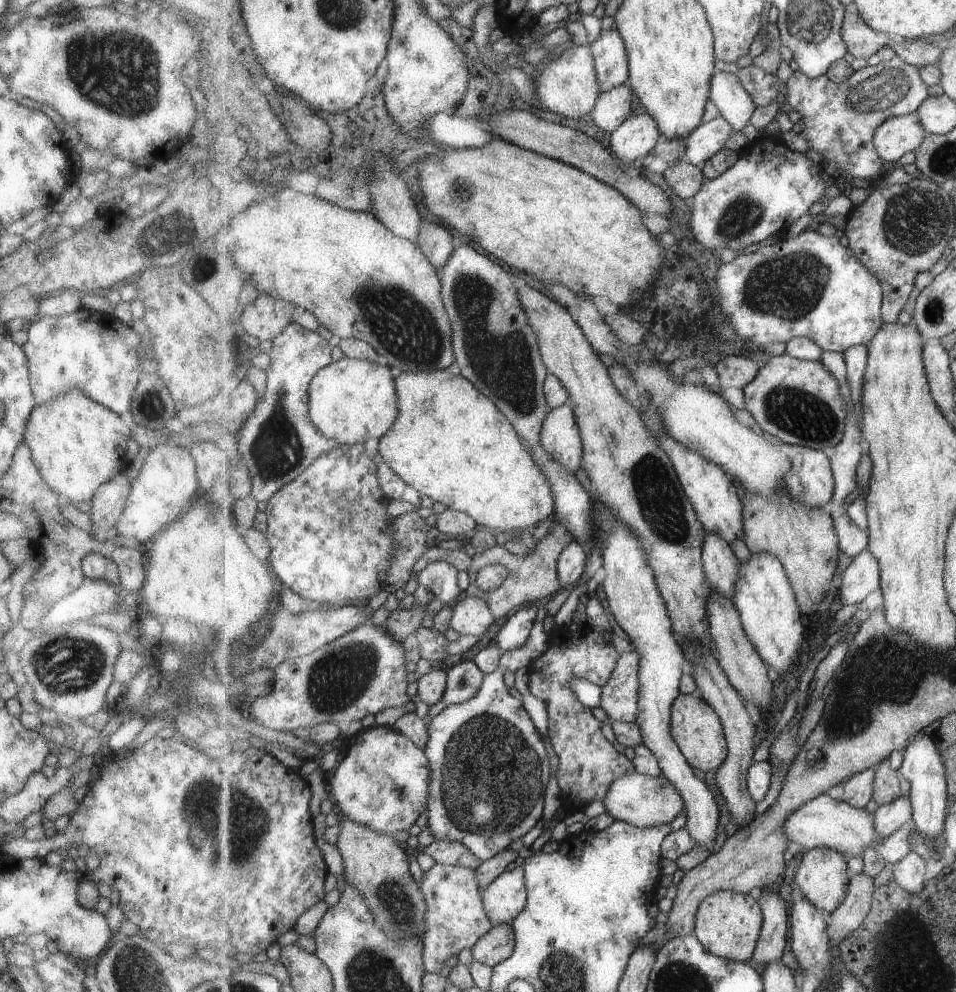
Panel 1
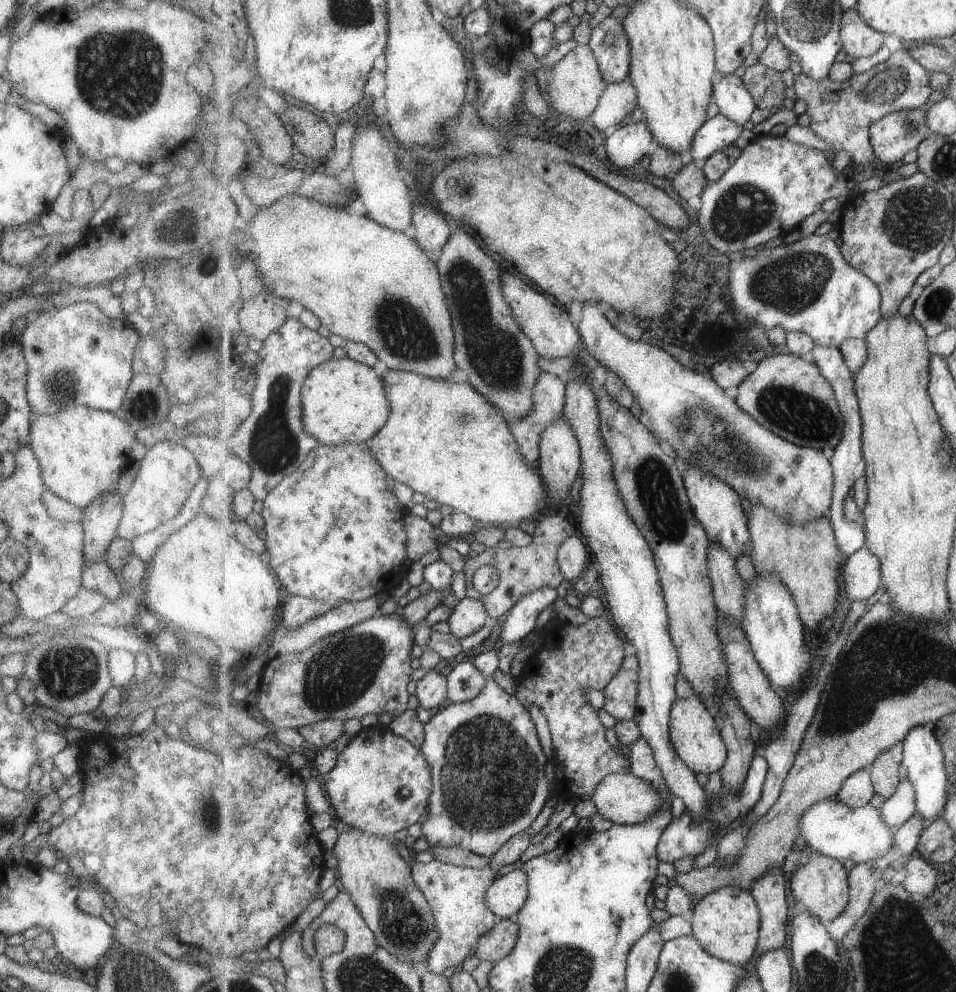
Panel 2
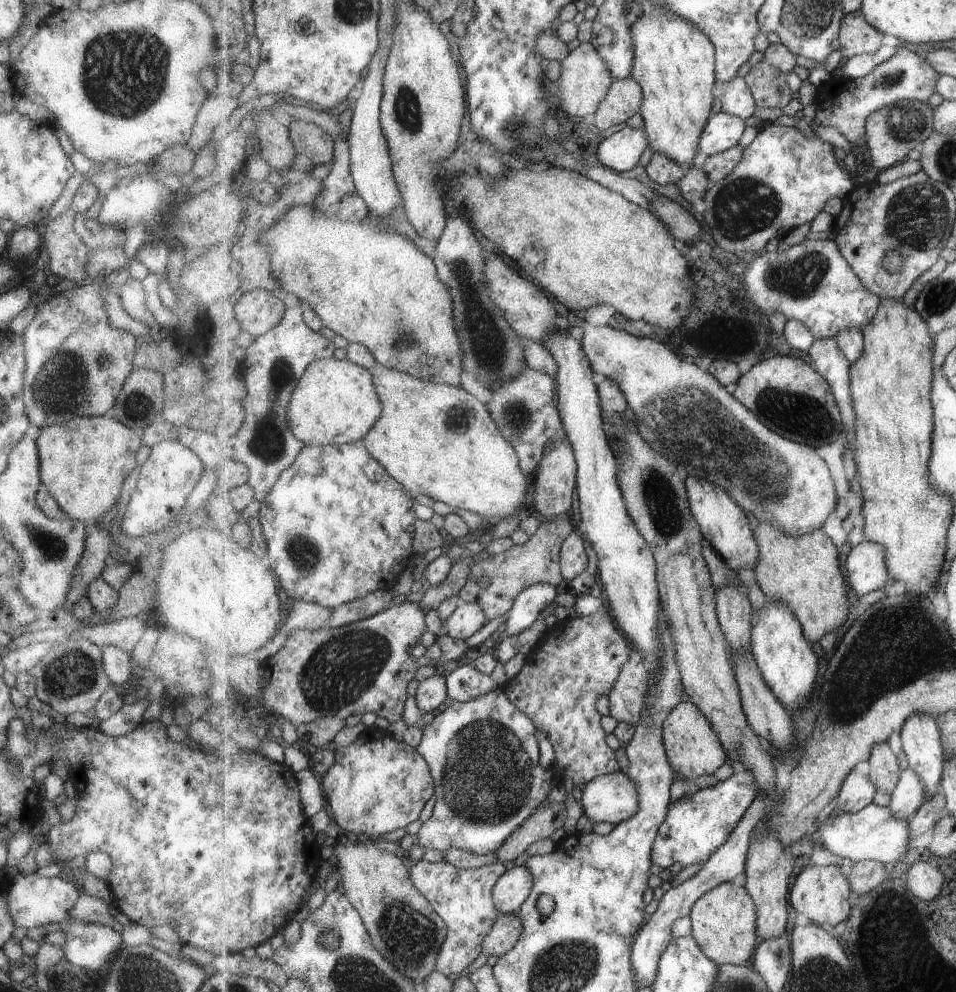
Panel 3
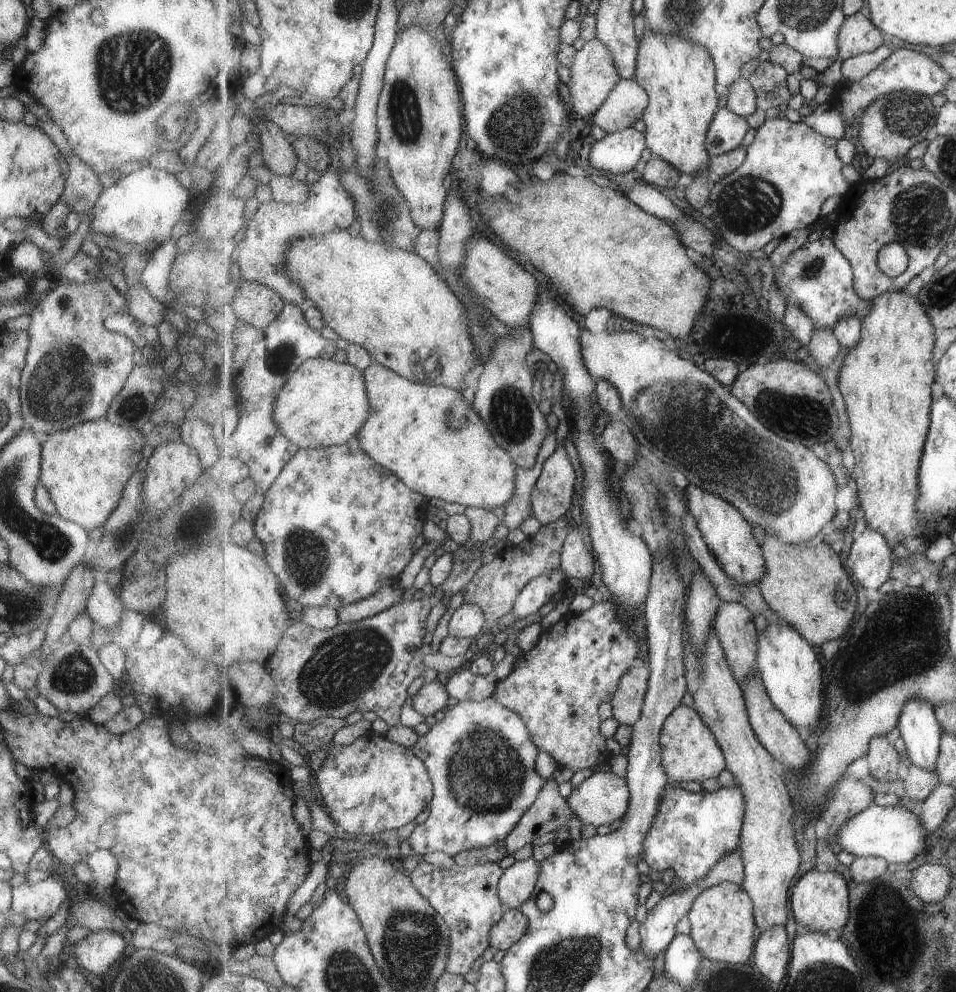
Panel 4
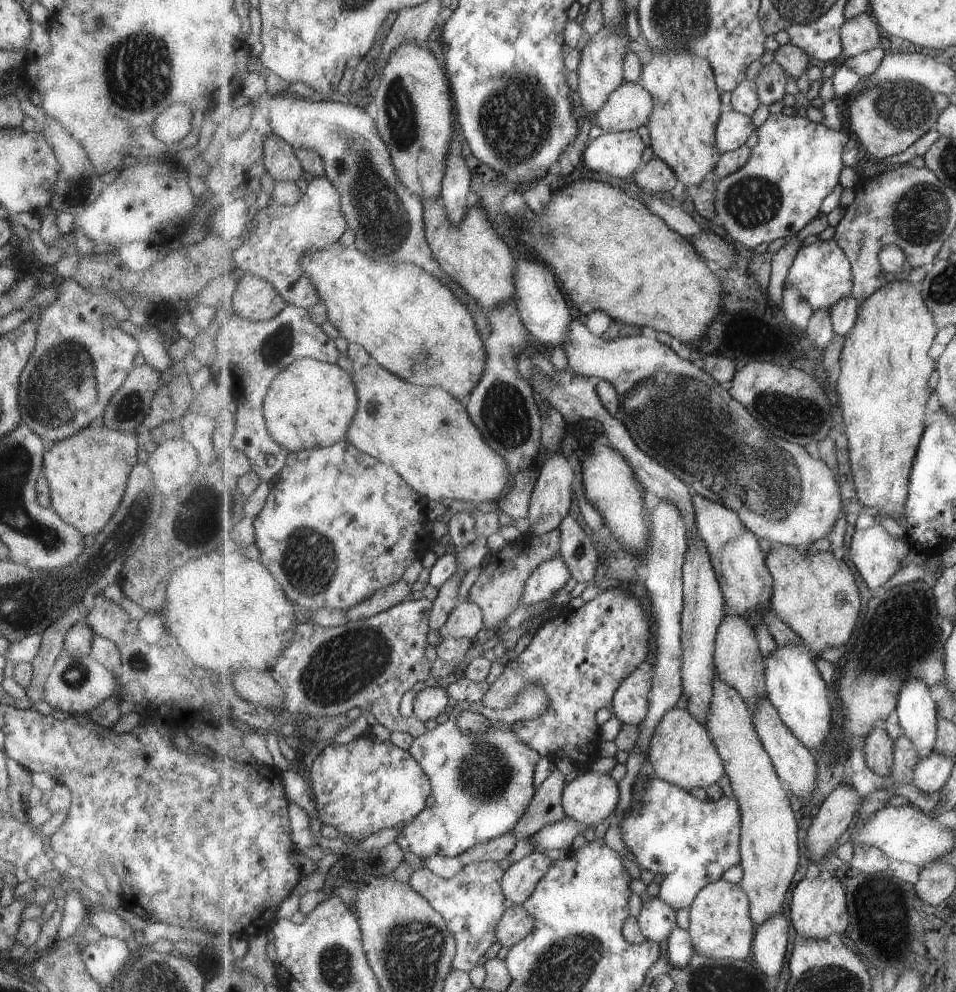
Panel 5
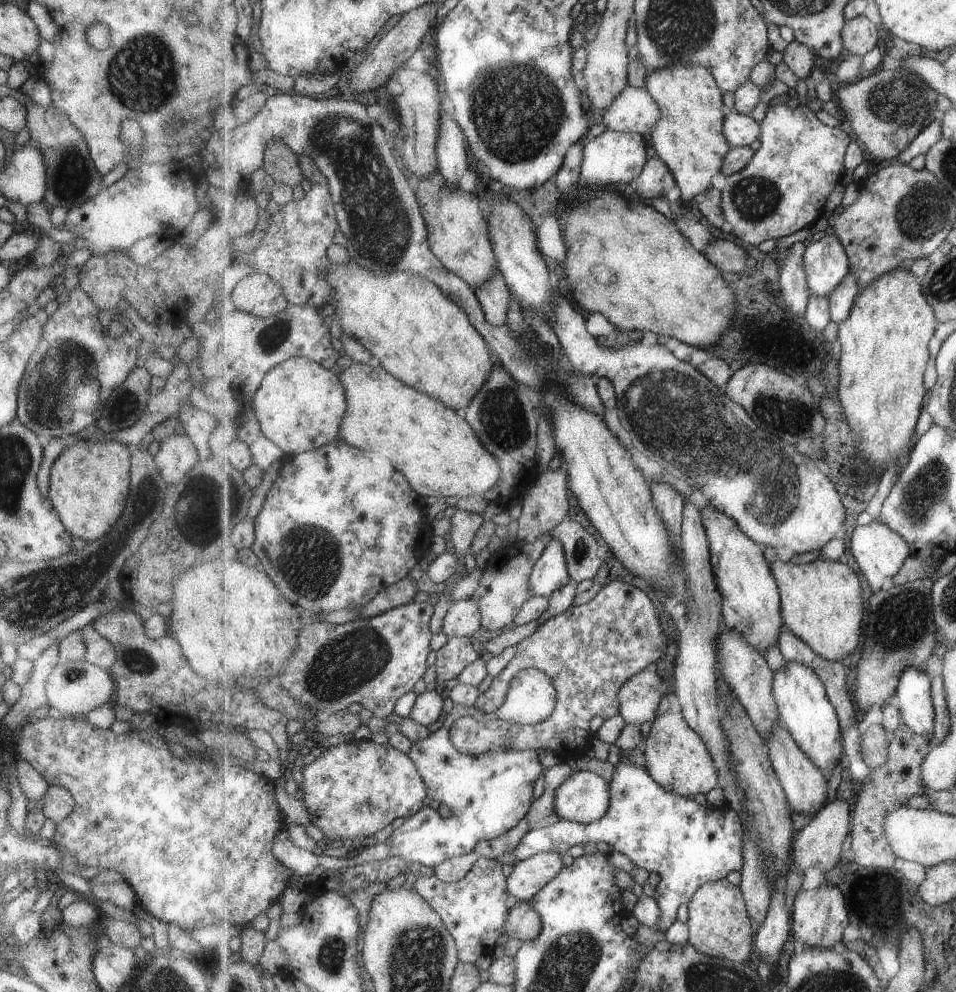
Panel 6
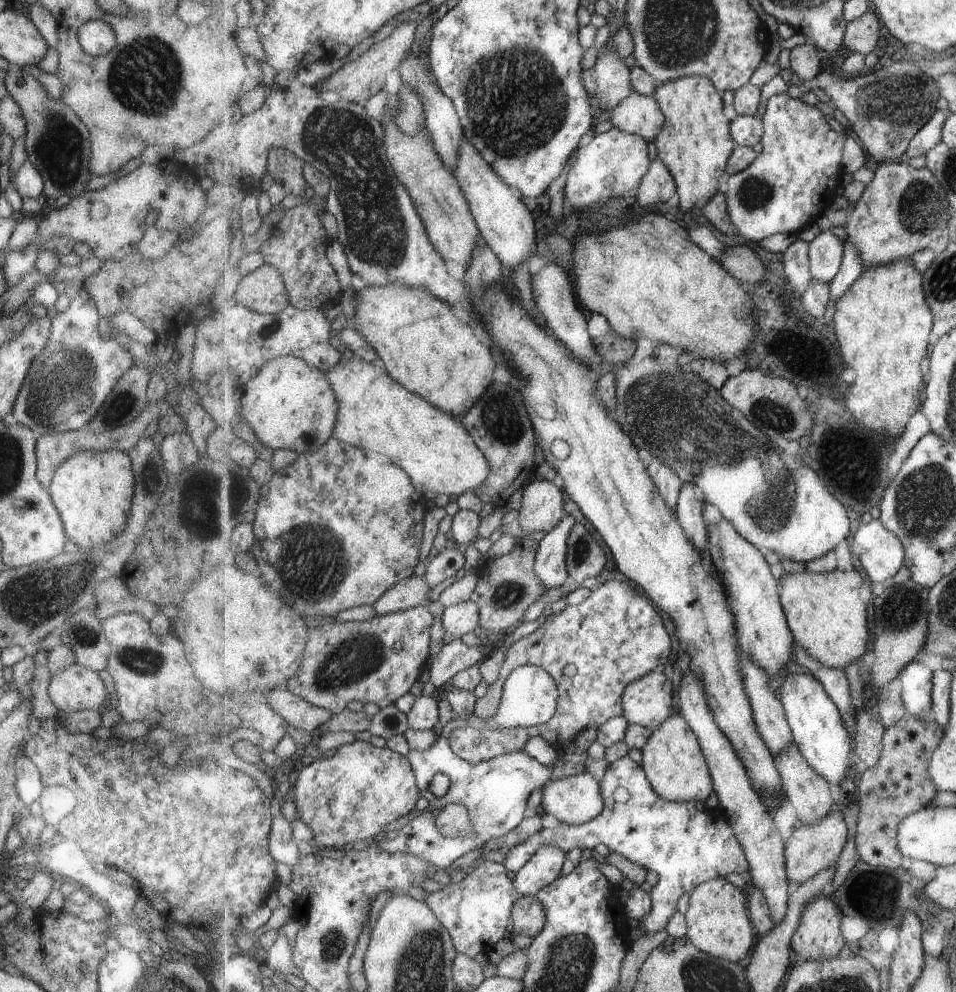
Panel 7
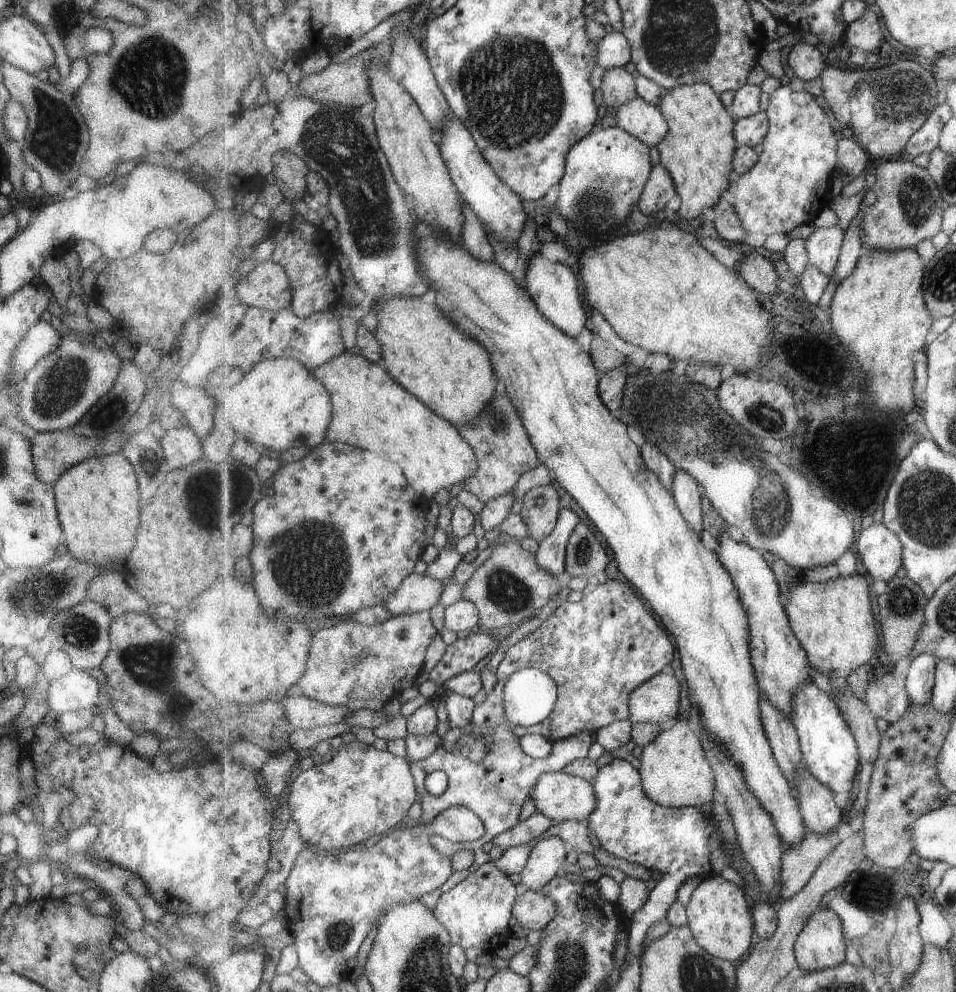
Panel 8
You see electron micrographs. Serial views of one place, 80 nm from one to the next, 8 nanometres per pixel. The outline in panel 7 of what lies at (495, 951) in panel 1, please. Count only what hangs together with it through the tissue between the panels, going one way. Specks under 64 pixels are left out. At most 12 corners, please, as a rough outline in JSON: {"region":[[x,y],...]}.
{"region":[[520,895],[513,932],[535,938],[548,921],[536,895]]}

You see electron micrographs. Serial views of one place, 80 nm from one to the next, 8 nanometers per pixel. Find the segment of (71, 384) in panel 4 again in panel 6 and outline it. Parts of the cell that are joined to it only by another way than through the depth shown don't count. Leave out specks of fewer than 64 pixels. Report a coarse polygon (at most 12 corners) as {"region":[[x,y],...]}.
{"region":[[62,292],[17,387],[42,448],[94,423],[135,367],[90,298]]}

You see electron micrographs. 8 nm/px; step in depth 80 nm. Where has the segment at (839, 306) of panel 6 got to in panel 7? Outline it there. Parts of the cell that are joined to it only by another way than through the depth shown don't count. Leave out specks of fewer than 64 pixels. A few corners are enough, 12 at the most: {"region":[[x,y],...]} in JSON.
{"region":[[853,240],[844,241],[844,257],[830,282],[838,309],[842,294],[860,277],[864,262]]}

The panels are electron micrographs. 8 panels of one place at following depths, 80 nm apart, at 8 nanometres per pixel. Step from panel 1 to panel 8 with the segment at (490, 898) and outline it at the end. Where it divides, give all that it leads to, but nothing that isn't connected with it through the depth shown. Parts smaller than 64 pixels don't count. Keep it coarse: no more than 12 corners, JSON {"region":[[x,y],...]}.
{"region":[[541,839],[521,873],[522,889],[541,891],[566,863],[569,844]]}

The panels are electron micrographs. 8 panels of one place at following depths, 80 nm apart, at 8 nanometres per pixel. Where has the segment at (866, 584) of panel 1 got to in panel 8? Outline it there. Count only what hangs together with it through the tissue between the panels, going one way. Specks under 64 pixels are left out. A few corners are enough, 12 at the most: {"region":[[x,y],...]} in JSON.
{"region":[[885,523],[862,529],[857,550],[875,580],[889,582],[904,546]]}

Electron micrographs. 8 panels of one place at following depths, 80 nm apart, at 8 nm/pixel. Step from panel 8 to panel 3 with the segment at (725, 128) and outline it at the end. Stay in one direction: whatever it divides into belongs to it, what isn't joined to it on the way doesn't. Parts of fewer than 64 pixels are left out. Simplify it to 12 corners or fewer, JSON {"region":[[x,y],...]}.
{"region":[[659,5],[633,25],[650,149],[687,172],[716,46]]}

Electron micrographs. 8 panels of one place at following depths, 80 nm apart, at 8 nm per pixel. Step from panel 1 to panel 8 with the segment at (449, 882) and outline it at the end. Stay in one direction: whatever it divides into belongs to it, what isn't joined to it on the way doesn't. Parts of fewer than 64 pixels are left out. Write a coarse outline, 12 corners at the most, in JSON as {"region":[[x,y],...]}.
{"region":[[492,860],[433,911],[453,943],[508,944],[519,890]]}

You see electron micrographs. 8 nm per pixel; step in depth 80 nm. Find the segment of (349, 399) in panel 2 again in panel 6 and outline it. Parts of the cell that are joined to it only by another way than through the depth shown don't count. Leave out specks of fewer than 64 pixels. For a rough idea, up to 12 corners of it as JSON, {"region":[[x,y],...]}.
{"region":[[289,357],[253,408],[287,455],[339,436],[348,412],[340,373]]}

